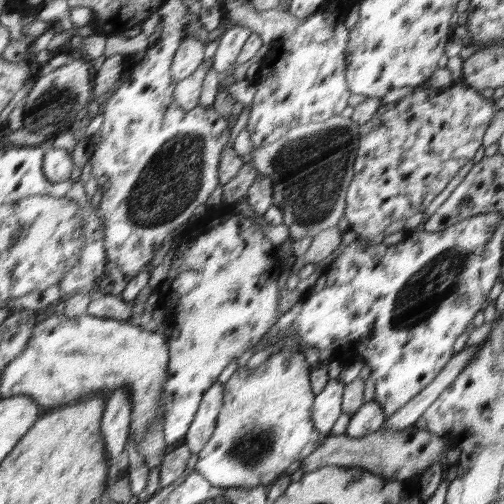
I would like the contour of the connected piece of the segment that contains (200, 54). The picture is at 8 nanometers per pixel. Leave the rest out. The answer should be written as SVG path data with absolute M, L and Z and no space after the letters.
M195 37L185 38L176 49L174 62L171 62L170 72L174 81L190 76L204 60L205 46Z

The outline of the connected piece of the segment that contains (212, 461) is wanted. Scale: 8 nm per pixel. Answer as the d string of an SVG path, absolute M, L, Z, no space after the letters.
M284 350L268 357L254 370L238 367L224 383L224 404L220 408L216 426L208 442L199 450L193 470L202 473L212 485L223 488L252 489L274 482L294 460L312 455L327 436L318 434L312 420L312 406L318 393L313 391L314 366L308 364L300 352Z

